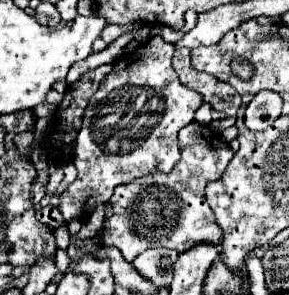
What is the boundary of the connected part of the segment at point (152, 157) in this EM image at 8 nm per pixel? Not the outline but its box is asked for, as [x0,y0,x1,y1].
[58,35,202,223]

